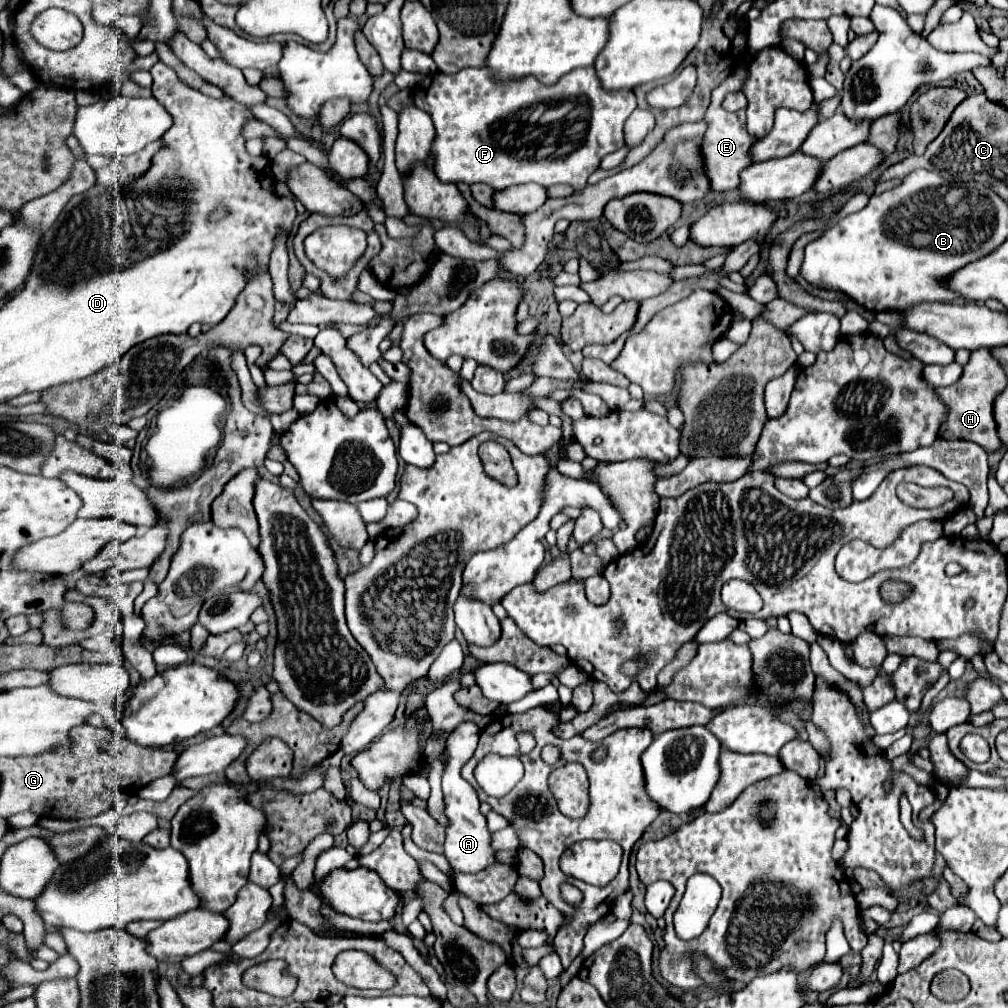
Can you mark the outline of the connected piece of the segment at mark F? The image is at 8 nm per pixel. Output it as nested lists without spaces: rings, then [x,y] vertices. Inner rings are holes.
[[[593,66],[571,70],[553,86],[539,84],[533,76],[497,84],[489,78],[487,68],[465,68],[453,76],[435,72],[425,76],[415,88],[413,102],[431,116],[435,126],[435,138],[431,142],[435,176],[441,182],[451,184],[491,184],[495,190],[527,182],[543,184],[545,188],[553,184],[569,184],[575,192],[583,190],[601,158],[625,144],[623,124],[637,108],[633,90],[603,90]],[[499,98],[503,98],[507,106],[501,108]]]

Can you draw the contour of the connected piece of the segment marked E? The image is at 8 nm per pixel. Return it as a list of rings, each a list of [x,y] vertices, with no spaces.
[[[738,68],[721,84],[713,90],[711,96],[711,104],[703,116],[705,124],[707,124],[707,132],[701,144],[701,156],[703,156],[703,170],[707,174],[707,178],[711,180],[711,190],[715,192],[725,192],[725,190],[733,190],[739,184],[739,172],[743,168],[747,168],[751,164],[749,160],[749,148],[755,142],[753,136],[749,136],[749,132],[745,130],[745,110],[739,112],[727,112],[721,102],[723,96],[727,92],[736,92],[740,90],[748,77],[747,68]]]

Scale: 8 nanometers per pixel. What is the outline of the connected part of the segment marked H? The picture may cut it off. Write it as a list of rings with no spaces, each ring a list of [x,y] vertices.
[[[987,348],[971,352],[967,366],[963,366],[963,376],[947,388],[935,388],[937,396],[943,400],[943,404],[947,404],[947,418],[939,428],[939,436],[947,440],[969,440],[979,444],[987,452],[999,450],[1001,440],[997,436],[997,424],[993,420],[993,400],[1005,388],[1005,384],[1005,372],[999,362],[991,358]]]

